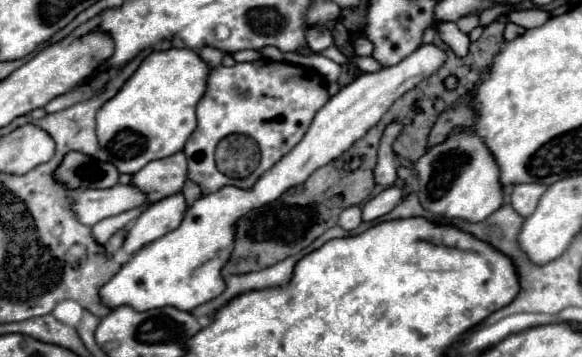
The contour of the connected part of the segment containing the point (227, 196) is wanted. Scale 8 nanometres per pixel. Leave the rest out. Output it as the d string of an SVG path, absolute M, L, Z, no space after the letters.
M425 44L409 54L395 66L383 68L381 72L371 72L359 76L349 86L341 88L329 102L317 112L313 124L309 126L303 140L285 154L267 174L263 174L255 186L243 190L237 186L225 186L223 190L203 194L187 208L179 228L167 232L155 242L143 246L131 256L119 272L101 286L101 304L115 310L119 306L131 306L137 312L147 312L153 308L175 306L177 310L193 310L195 306L217 298L225 290L225 280L221 268L229 262L231 250L235 246L235 222L247 216L251 210L277 200L289 188L303 184L319 166L335 160L351 148L369 128L373 128L391 104L401 98L407 90L415 88L421 80L429 78L445 62L445 52L433 44Z

